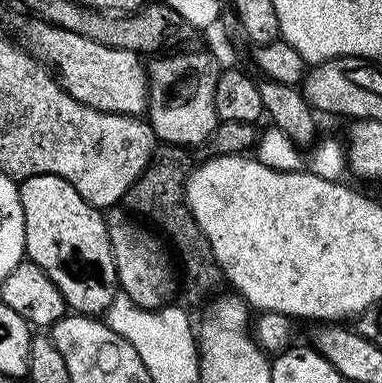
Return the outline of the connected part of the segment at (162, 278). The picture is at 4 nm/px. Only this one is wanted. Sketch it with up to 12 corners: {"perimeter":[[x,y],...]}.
{"perimeter":[[125,210],[105,216],[121,294],[149,311],[174,295],[167,244]]}

